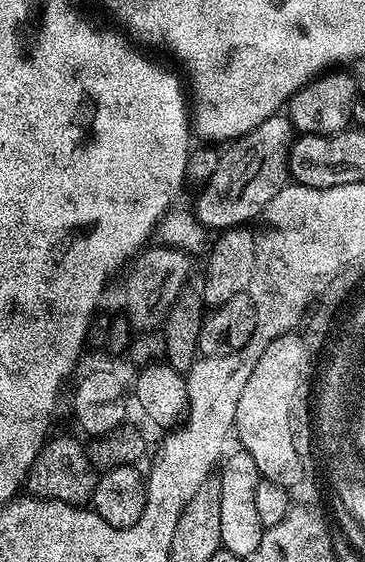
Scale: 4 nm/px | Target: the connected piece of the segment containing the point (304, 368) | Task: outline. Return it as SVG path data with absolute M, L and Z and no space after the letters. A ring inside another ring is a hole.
M289 332L272 339L260 360L256 360L256 368L252 376L248 376L244 392L240 392L234 417L236 438L242 441L241 449L252 456L259 475L265 481L287 488L301 487L306 474L302 470L302 442L306 442L302 398L306 398L311 365L312 355L297 333Z

